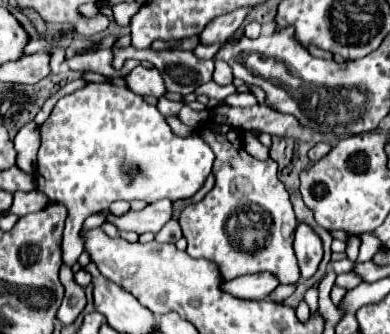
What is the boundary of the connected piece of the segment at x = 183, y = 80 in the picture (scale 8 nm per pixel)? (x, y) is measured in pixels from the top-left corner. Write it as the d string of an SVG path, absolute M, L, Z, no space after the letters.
M128 46L128 48L112 48L112 54L114 54L114 60L112 60L114 70L122 70L126 60L152 62L160 70L168 92L176 92L180 96L192 94L200 84L210 82L214 72L212 60L198 60L192 52L176 50L176 48L138 50L134 46Z

